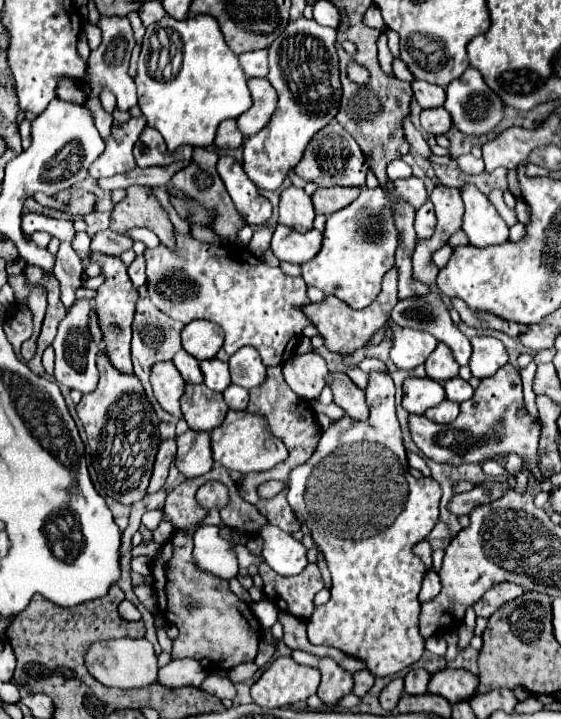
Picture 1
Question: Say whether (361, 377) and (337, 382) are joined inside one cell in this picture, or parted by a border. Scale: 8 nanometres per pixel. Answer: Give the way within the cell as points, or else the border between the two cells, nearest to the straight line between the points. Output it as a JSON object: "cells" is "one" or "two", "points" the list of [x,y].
{"cells":"two","points":[[346,373],[351,378],[351,381],[353,381],[353,383],[355,383],[355,385],[359,387],[359,389],[364,390]]}

